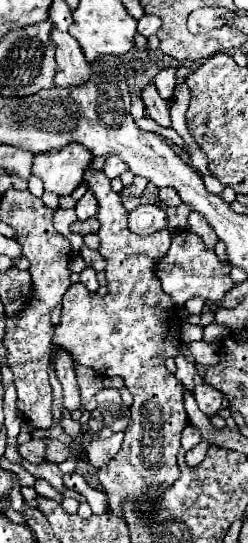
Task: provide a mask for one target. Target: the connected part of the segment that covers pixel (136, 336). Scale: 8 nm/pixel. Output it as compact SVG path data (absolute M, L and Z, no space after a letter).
M90 166L84 172L84 180L88 182L88 188L94 192L96 200L98 200L98 214L96 218L100 220L100 236L99 252L104 256L108 266L105 268L106 279L108 281L108 294L106 296L98 296L94 292L90 292L84 284L72 284L70 290L64 294L62 298L62 318L60 324L56 326L54 338L52 342L56 346L64 346L78 364L92 368L98 374L104 376L118 376L124 380L126 388L130 390L130 394L134 396L134 404L132 404L132 418L130 424L126 428L126 436L122 442L120 452L98 470L98 480L104 488L104 492L108 494L108 502L110 508L122 516L122 500L124 498L138 498L138 500L146 500L146 498L156 498L162 490L166 490L168 486L172 486L178 476L180 476L180 468L176 464L176 454L180 448L180 432L186 426L186 412L184 412L184 386L180 386L180 380L170 374L164 366L166 358L174 358L178 354L178 346L180 346L180 312L174 308L174 304L168 300L168 294L164 294L160 280L156 278L152 264L156 262L156 258L164 256L170 248L170 230L160 230L154 236L136 236L130 232L128 224L126 224L126 216L128 210L122 206L120 196L116 192L112 192L110 188L110 180L106 174L102 174L102 170L92 170Z

